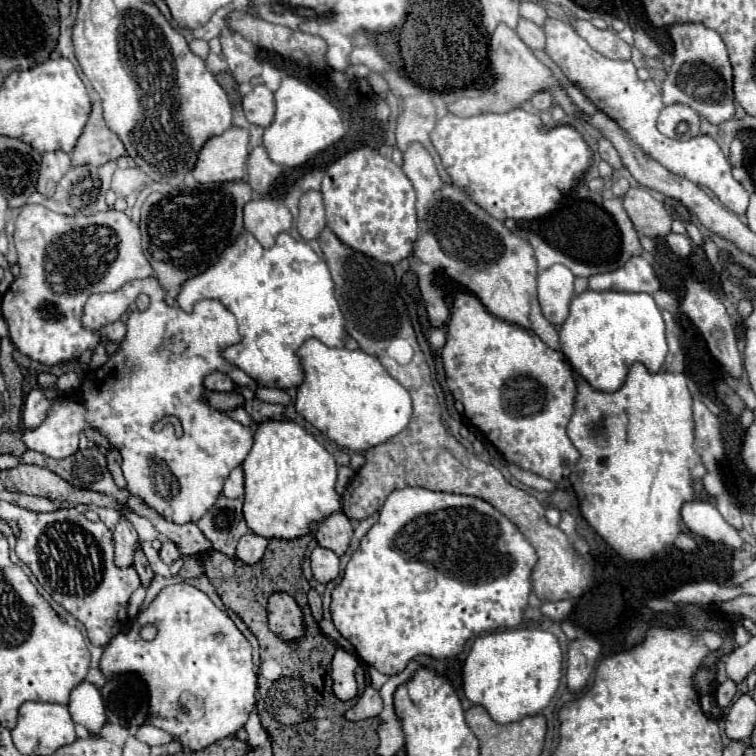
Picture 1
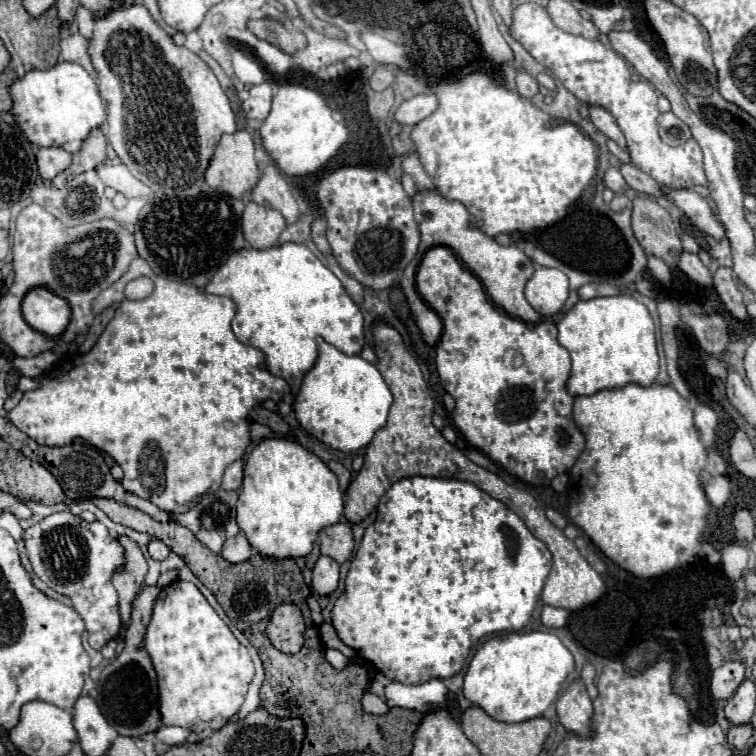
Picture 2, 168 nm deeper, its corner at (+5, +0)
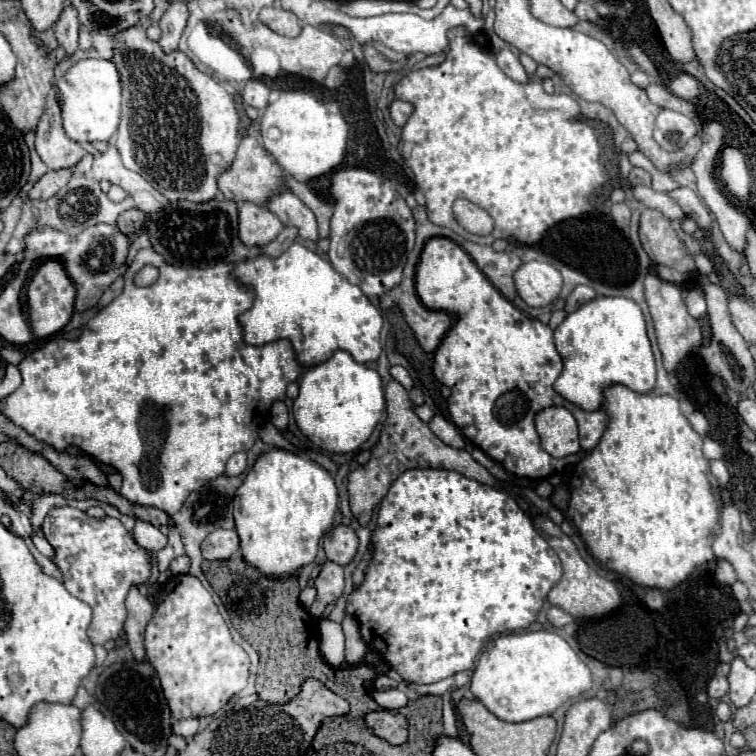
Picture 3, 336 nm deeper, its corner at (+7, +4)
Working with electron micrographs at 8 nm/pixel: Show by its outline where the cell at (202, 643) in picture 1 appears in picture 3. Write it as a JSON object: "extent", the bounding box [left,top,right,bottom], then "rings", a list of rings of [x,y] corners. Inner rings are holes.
{"extent":[146,575,250,719],"rings":[[[174,575],[158,593],[152,621],[146,627],[146,657],[154,665],[174,719],[216,715],[248,683],[250,657],[232,641],[210,593],[192,575]]]}

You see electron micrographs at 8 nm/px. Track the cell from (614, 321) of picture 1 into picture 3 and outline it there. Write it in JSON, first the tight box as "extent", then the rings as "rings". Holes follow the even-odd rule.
{"extent":[554,297,656,411],"rings":[[[596,297],[576,311],[572,311],[556,329],[554,329],[554,343],[558,353],[564,359],[564,369],[554,383],[554,389],[566,397],[570,403],[578,405],[586,411],[598,411],[602,405],[602,389],[606,385],[626,385],[636,393],[648,393],[654,389],[656,383],[656,365],[652,347],[646,335],[646,321],[642,309],[628,297]]]}

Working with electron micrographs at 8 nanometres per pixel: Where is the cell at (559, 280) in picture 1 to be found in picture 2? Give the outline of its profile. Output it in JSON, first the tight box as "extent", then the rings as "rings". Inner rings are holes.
{"extent":[526,267,568,317],"rings":[[[536,267],[526,283],[528,303],[544,317],[556,315],[568,299],[568,277],[560,269]]]}

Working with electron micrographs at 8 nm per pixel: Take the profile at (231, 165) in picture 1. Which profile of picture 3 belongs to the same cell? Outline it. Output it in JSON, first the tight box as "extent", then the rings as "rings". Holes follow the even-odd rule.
{"extent":[218,135,282,205],"rings":[[[246,135],[236,151],[236,157],[232,165],[220,173],[218,177],[218,189],[224,193],[226,199],[232,201],[250,201],[256,205],[262,205],[272,193],[282,191],[282,169],[274,163],[274,159],[266,153],[266,149],[254,139],[252,135]]]}

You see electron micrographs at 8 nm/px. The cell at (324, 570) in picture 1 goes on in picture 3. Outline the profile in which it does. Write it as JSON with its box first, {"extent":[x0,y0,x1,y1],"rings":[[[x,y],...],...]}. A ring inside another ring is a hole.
{"extent":[310,561,344,619],"rings":[[[326,561],[326,563],[322,565],[322,571],[320,571],[320,575],[316,577],[314,585],[316,585],[316,589],[318,589],[318,597],[316,597],[316,601],[312,603],[310,613],[312,613],[316,619],[320,619],[324,607],[326,607],[328,603],[334,603],[334,601],[342,595],[342,589],[344,589],[344,573],[342,573],[342,567],[340,567],[338,563],[334,563],[334,561]]]}

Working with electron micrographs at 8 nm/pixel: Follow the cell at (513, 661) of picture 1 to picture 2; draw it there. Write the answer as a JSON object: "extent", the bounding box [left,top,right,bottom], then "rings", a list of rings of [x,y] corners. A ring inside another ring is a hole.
{"extent":[464,633,574,723],"rings":[[[554,633],[500,635],[486,641],[472,657],[464,677],[464,697],[482,707],[496,721],[522,723],[540,717],[554,703],[574,667],[572,653]]]}

